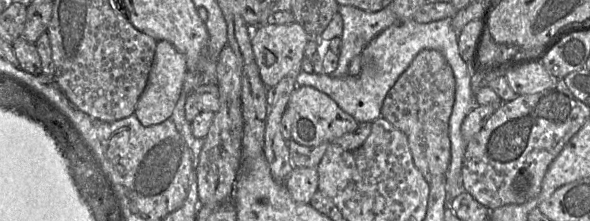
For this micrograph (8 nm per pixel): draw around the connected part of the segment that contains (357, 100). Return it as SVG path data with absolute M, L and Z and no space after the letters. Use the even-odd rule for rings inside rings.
M445 18L428 23L416 23L412 20L397 21L389 26L365 47L361 53L362 70L357 76L334 77L327 74L309 74L300 71L296 78L297 87L311 86L333 99L337 105L357 122L373 123L381 117L383 101L400 75L408 68L416 55L424 49L440 51L455 77L455 100L449 119L449 138L451 142L451 160L445 174L445 190L448 201L465 192L462 180L462 166L467 142L461 134L461 126L466 116L477 106L475 94L471 88L473 71L462 58L458 47L458 32L452 26L452 18Z

